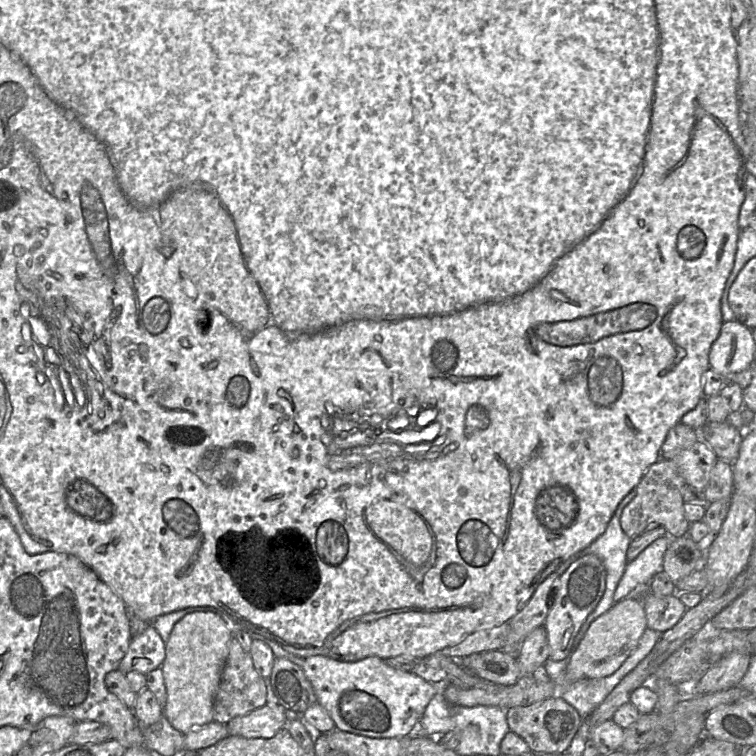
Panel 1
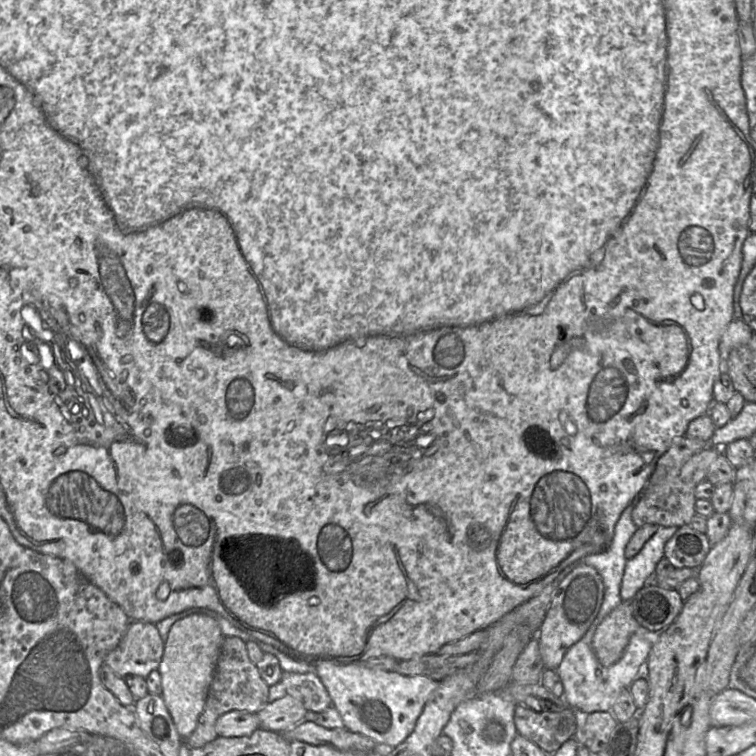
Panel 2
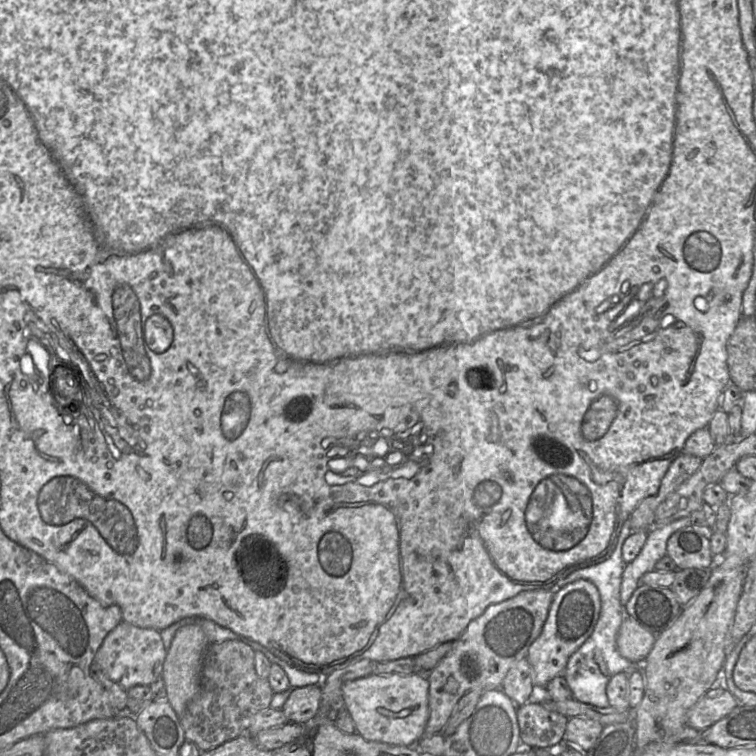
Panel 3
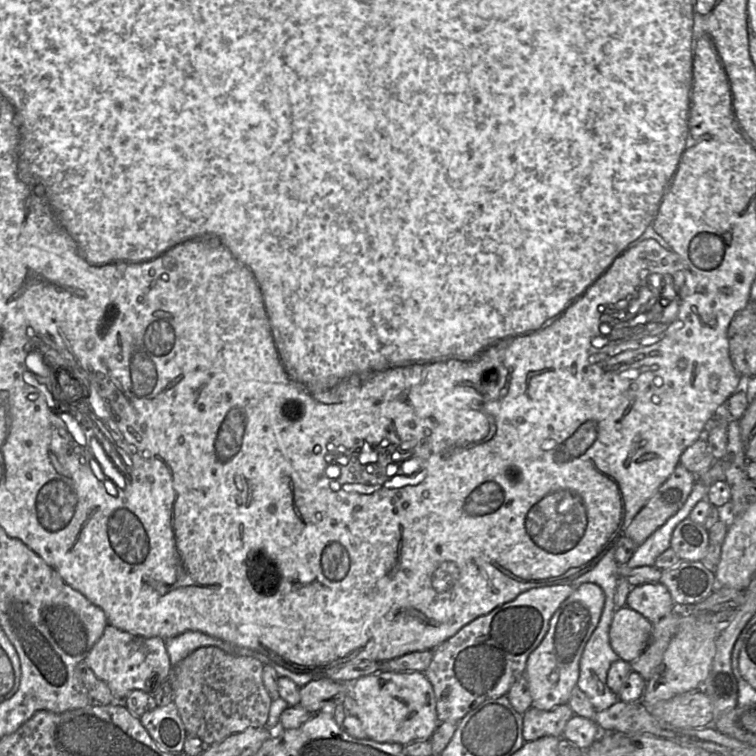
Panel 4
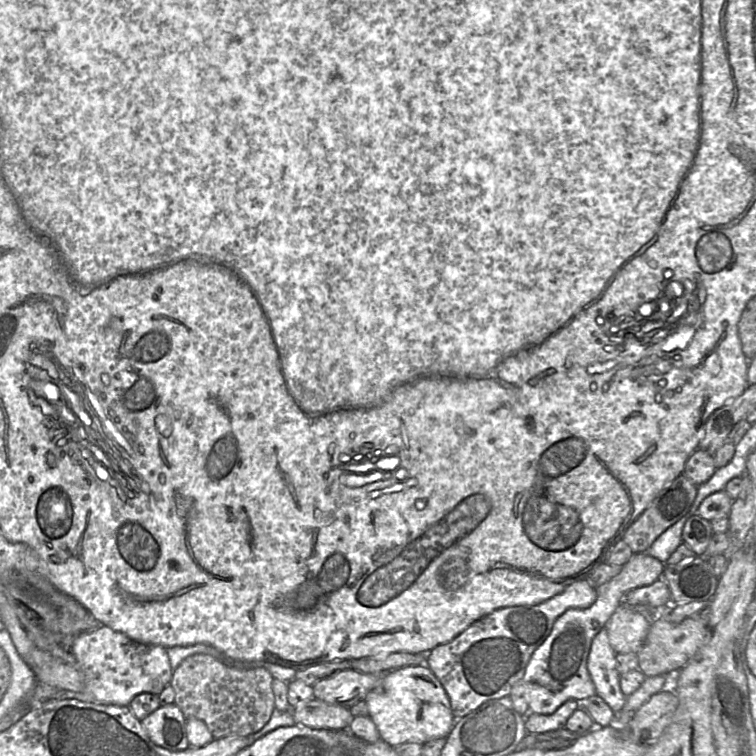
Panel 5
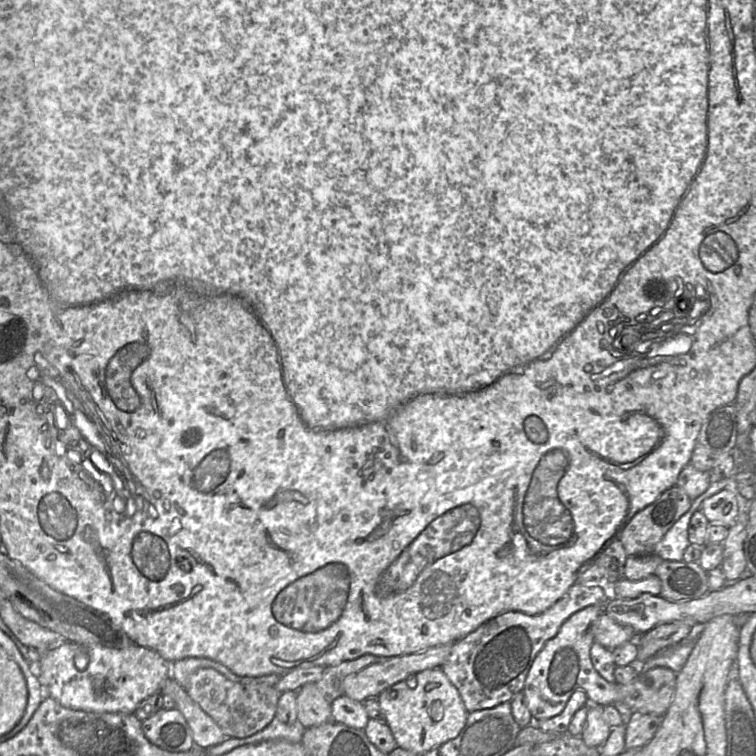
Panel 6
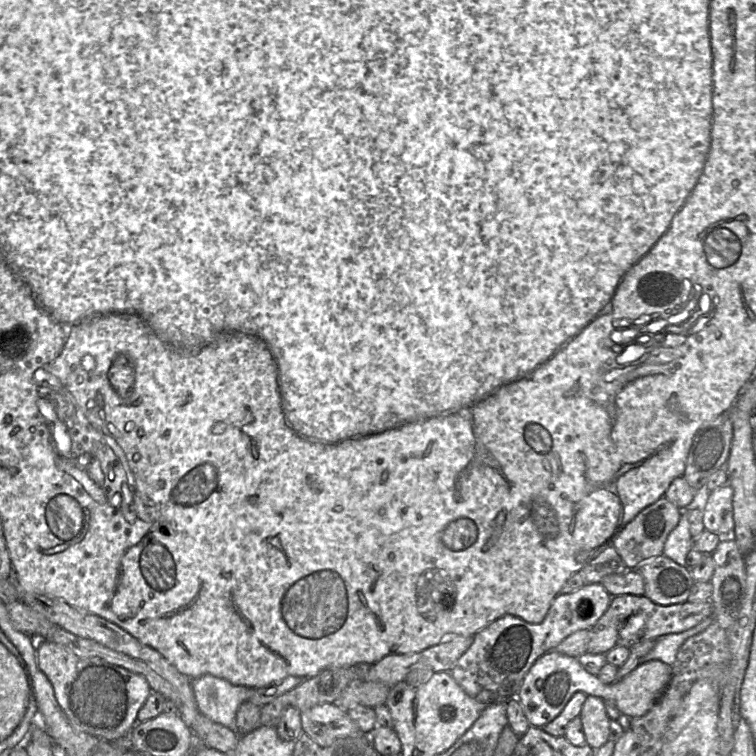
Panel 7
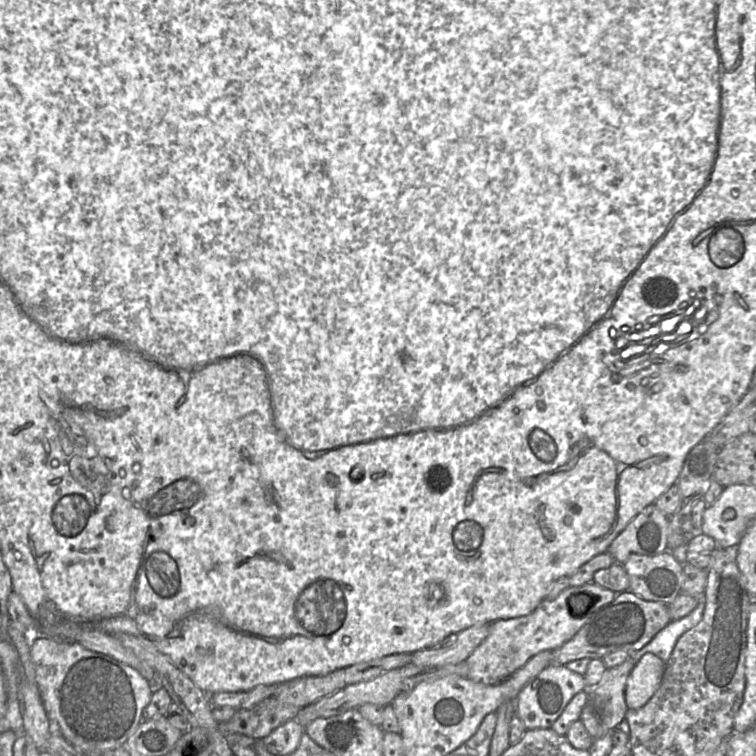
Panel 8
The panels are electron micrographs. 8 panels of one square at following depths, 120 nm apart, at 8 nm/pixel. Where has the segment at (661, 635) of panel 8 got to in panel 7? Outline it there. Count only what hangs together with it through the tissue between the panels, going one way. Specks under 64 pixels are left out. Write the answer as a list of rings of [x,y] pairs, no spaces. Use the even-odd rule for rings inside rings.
[[[712,617],[704,618],[696,626],[680,633],[670,633],[656,639],[652,650],[640,659],[640,664],[651,661],[660,660],[670,666],[676,660],[677,653],[682,644],[690,637],[704,631],[712,622]]]

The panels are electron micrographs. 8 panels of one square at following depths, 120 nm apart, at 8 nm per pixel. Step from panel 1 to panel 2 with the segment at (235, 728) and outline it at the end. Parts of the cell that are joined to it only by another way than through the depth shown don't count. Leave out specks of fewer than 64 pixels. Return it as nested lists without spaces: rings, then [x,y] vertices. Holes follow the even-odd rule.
[[[286,695],[268,703],[258,713],[260,728],[275,733],[284,733],[305,720],[307,710],[295,698]]]

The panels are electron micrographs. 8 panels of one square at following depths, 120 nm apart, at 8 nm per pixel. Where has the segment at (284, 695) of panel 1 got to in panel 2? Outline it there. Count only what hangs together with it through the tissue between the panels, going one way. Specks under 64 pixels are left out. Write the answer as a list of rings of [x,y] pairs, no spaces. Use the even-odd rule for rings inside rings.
[[[283,672],[280,683],[284,685],[287,695],[300,701],[307,712],[320,713],[332,706],[329,693],[314,672]]]

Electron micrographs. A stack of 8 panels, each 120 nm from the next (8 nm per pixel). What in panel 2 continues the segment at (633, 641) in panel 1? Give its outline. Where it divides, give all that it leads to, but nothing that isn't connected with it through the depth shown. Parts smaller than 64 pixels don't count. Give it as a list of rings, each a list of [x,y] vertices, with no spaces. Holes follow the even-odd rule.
[[[622,601],[602,620],[593,636],[592,650],[599,663],[603,667],[616,663],[639,627],[633,615],[632,602]]]

